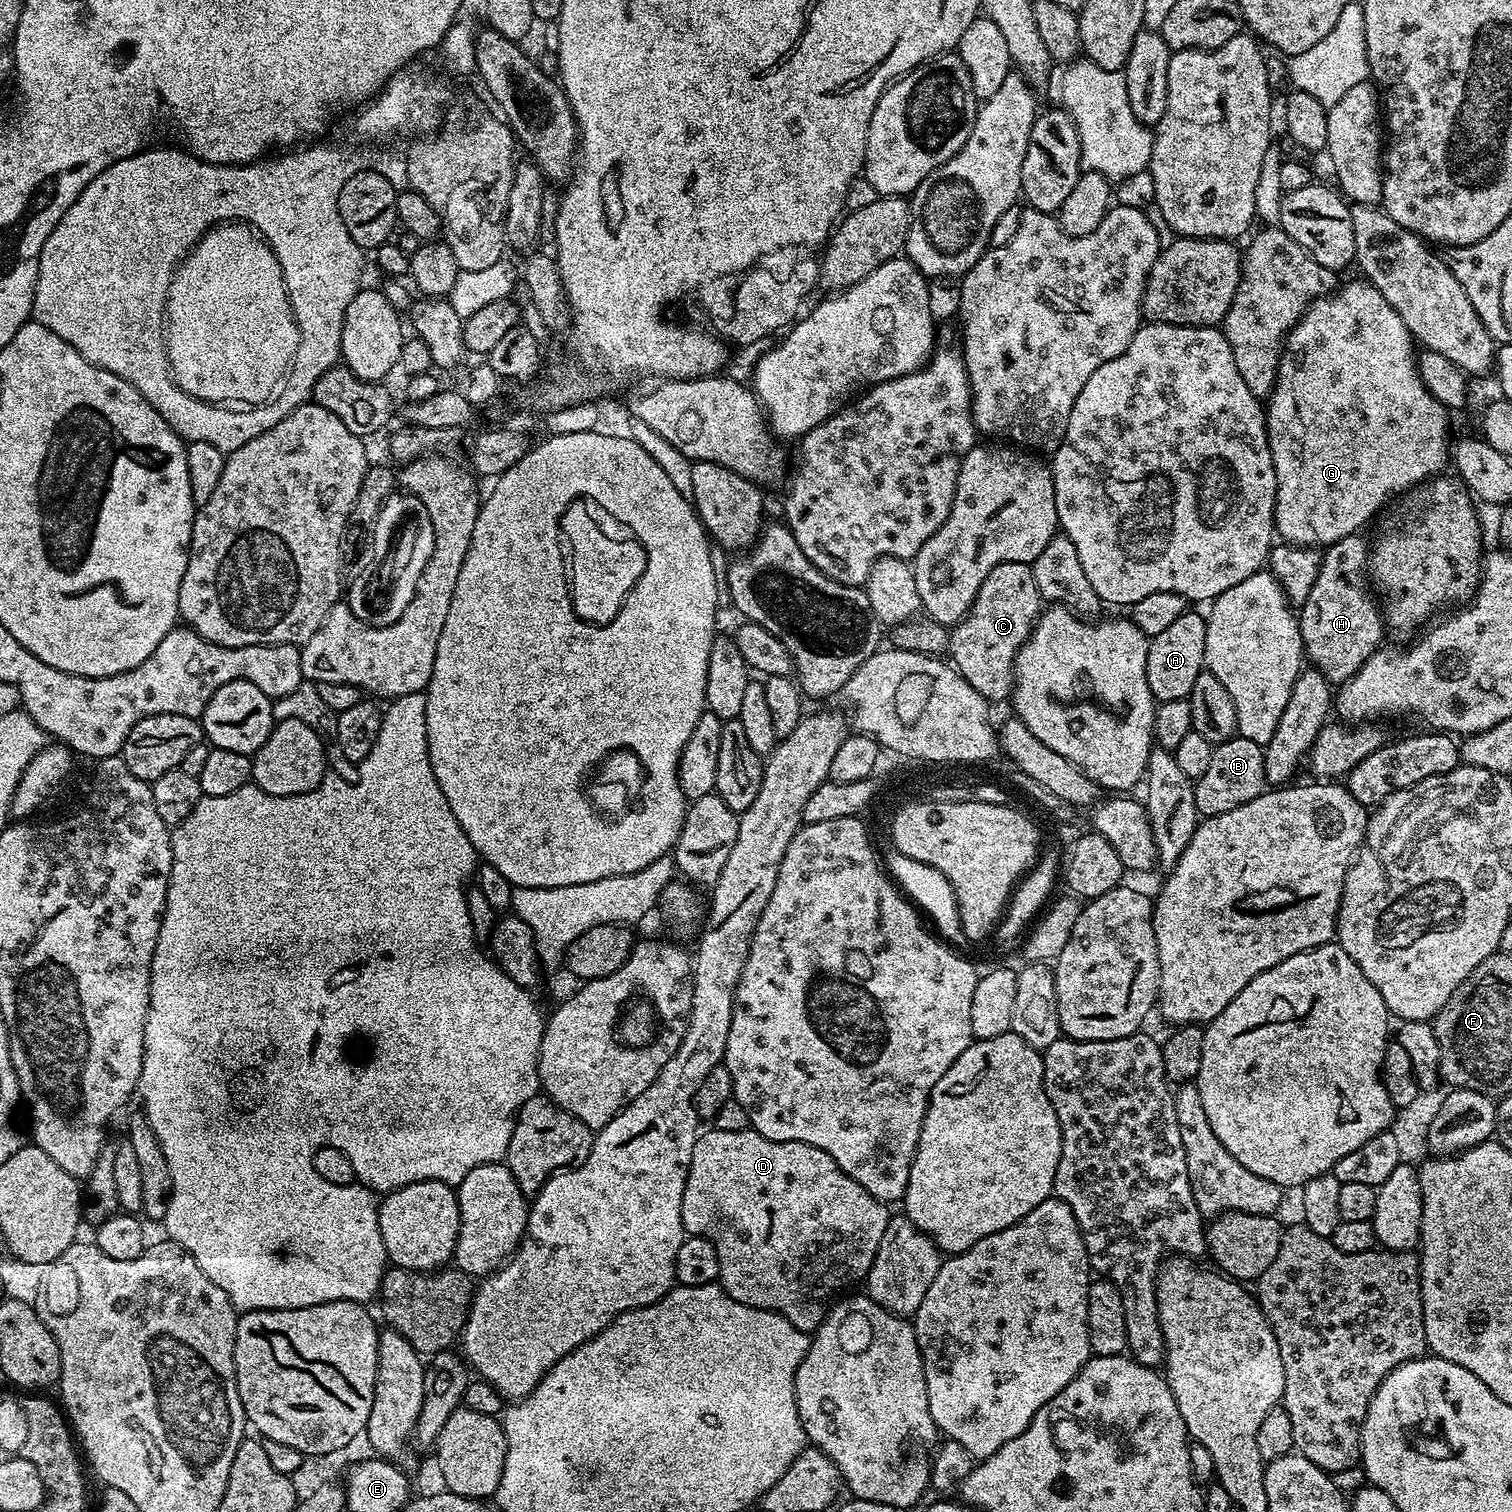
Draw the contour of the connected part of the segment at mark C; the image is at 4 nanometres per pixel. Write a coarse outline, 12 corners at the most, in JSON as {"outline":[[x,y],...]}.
{"outline":[[1031,567],[990,570],[962,621],[962,675],[985,701],[1012,695],[1042,611]]}

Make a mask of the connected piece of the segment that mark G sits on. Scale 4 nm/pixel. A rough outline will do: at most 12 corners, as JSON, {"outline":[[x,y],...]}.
{"outline":[[1364,278],[1266,398],[1281,541],[1355,536],[1445,471],[1449,409]]}

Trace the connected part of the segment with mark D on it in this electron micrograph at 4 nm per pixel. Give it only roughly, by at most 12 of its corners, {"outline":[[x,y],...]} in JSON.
{"outline":[[701,1131],[719,1287],[812,1334],[890,1219],[818,1146]]}

